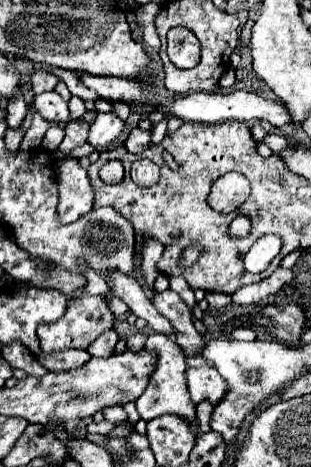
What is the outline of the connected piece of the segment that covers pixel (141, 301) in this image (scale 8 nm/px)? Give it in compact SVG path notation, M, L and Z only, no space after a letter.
M110 270L106 276L106 282L112 288L114 296L118 296L122 302L126 302L130 306L130 310L138 318L144 318L156 332L166 334L170 338L176 336L172 324L152 306L152 302L148 300L140 282L136 282L134 278L130 278L128 274L122 274L118 270Z

